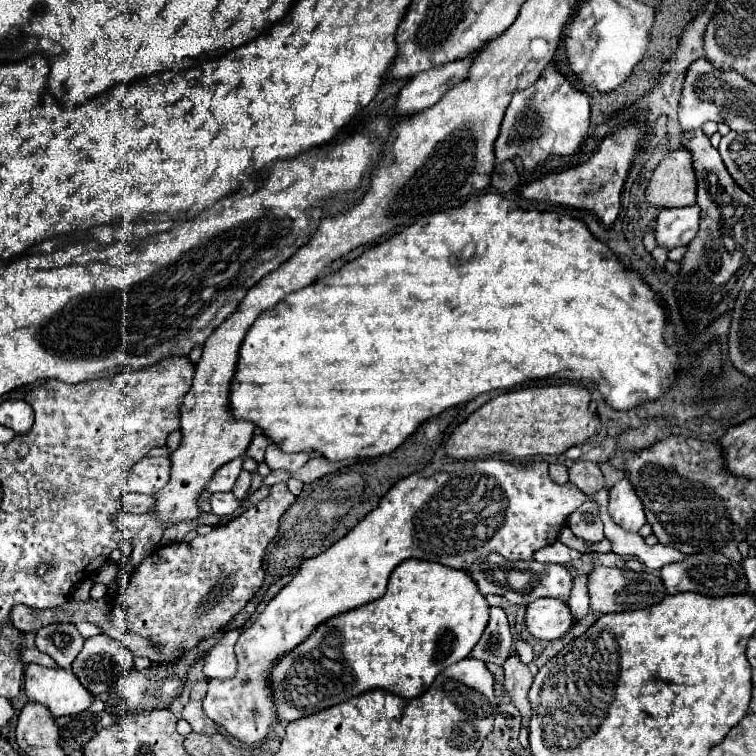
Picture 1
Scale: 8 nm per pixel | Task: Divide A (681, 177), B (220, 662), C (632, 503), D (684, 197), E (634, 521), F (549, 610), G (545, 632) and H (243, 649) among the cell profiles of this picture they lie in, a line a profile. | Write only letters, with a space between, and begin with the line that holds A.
A D
B
C E
F G
H

